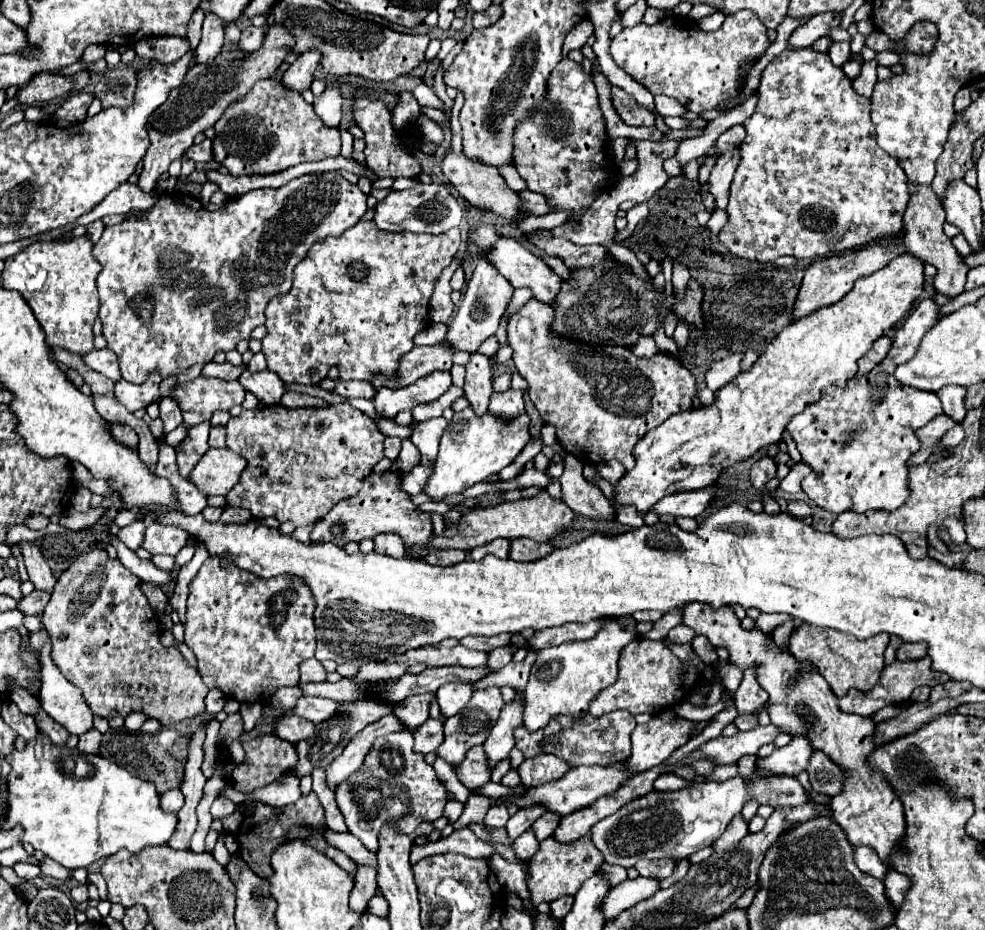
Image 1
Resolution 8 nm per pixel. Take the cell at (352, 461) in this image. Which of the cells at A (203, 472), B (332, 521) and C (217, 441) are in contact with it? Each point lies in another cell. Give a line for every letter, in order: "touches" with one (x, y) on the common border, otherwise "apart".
A: touches (242, 471)
B: touches (344, 500)
C: touches (226, 436)

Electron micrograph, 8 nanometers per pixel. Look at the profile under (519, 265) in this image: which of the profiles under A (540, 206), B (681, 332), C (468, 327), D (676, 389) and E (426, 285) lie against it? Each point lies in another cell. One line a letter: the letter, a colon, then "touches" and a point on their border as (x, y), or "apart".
A: apart
B: apart
C: touches (498, 269)
D: touches (541, 302)
E: apart

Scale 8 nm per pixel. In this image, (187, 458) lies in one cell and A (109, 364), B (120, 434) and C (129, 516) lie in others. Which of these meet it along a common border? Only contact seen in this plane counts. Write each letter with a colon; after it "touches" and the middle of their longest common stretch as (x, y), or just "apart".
A: apart
B: apart
C: apart

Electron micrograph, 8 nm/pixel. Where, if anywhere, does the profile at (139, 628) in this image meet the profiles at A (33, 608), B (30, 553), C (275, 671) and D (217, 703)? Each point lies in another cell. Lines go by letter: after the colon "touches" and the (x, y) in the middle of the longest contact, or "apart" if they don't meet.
A: touches (46, 605)
B: touches (54, 585)
C: touches (202, 679)
D: touches (204, 700)

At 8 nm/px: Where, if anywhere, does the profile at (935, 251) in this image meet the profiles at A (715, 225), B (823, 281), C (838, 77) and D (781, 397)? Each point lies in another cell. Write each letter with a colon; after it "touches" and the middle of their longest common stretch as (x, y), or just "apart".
A: apart
B: touches (901, 242)
C: touches (904, 213)
D: touches (914, 256)

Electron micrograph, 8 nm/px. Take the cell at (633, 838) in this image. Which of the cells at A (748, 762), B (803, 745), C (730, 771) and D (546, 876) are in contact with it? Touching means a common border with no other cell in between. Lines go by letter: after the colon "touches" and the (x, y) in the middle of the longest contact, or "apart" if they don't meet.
A: touches (746, 777)
B: touches (772, 773)
C: touches (720, 780)
D: touches (597, 846)

